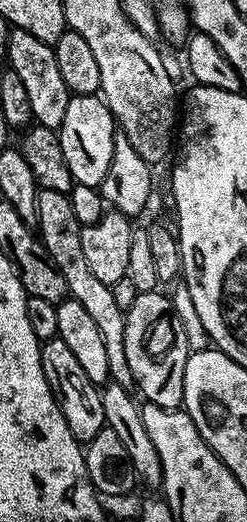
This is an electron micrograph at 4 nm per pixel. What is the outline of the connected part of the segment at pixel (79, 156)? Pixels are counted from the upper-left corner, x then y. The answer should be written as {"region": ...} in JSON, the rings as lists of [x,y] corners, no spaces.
{"region":[[[74,94],[67,104],[67,113],[63,115],[63,124],[59,131],[63,160],[71,168],[71,176],[78,186],[100,187],[103,176],[111,164],[115,119],[108,106],[97,94]]]}

